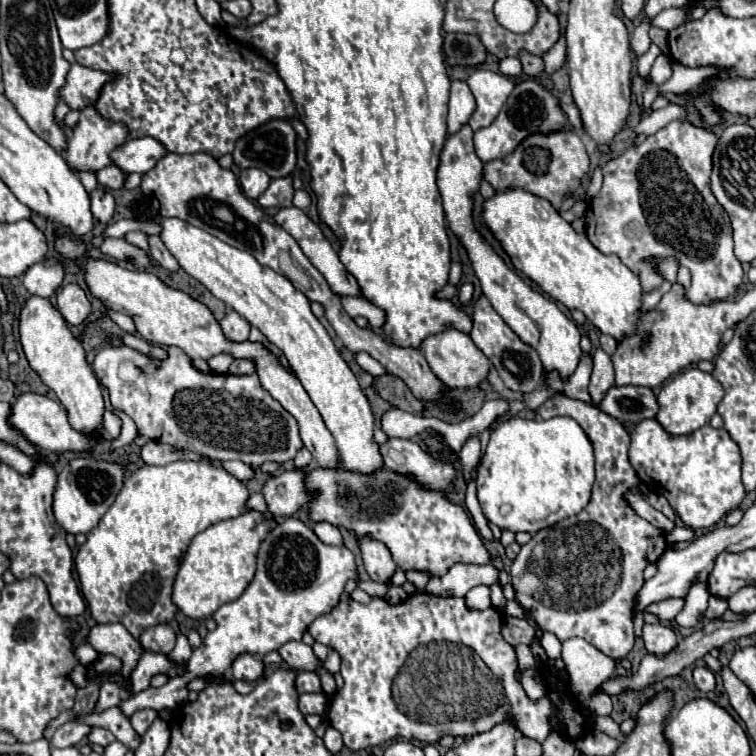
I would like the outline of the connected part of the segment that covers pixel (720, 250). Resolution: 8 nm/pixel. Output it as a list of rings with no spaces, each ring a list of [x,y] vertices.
[[[671,121],[655,135],[649,135],[641,145],[627,149],[621,157],[611,159],[603,167],[603,187],[589,203],[585,215],[587,237],[601,253],[615,253],[641,279],[643,291],[651,291],[663,283],[663,277],[651,271],[649,263],[645,263],[645,259],[651,255],[673,255],[681,265],[689,267],[691,287],[685,291],[685,297],[693,305],[709,305],[715,299],[735,295],[743,281],[743,267],[733,255],[729,217],[709,189],[711,155],[715,143],[717,135],[707,127],[695,127],[689,121]]]

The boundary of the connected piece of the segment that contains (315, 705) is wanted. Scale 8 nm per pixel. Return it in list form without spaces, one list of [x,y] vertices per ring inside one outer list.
[[[305,693],[299,697],[299,711],[303,715],[309,715],[309,713],[323,713],[325,709],[325,695],[323,693]]]

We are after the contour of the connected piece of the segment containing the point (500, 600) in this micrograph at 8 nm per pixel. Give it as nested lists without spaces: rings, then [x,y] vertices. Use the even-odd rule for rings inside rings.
[[[498,583],[495,585],[491,585],[490,590],[491,590],[490,598],[491,598],[492,606],[497,609],[504,608],[505,605],[507,604],[507,599],[504,597],[500,585]]]

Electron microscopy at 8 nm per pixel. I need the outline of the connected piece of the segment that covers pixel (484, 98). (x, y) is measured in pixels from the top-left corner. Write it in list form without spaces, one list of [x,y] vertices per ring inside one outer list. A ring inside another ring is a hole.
[[[475,69],[469,75],[467,85],[475,95],[475,103],[477,103],[475,113],[471,115],[471,121],[469,121],[473,131],[493,123],[493,119],[497,117],[497,113],[501,111],[503,103],[507,101],[507,97],[515,87],[515,83],[505,75],[485,71],[485,69]]]

